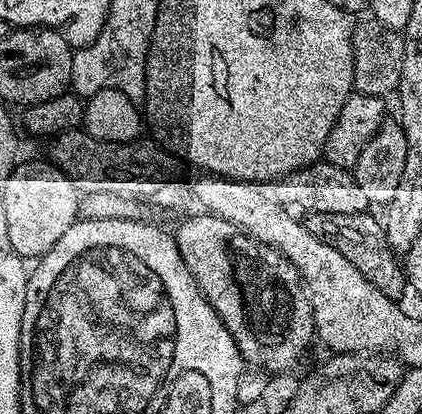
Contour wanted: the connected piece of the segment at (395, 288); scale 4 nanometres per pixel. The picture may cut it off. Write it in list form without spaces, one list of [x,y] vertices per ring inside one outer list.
[[[371,212],[355,213],[354,215],[330,215],[329,213],[309,213],[303,218],[303,223],[314,235],[338,251],[343,258],[348,259],[383,295],[395,299],[406,290],[406,273],[396,262],[398,253],[387,241],[387,231],[383,220],[378,216],[371,217]]]

